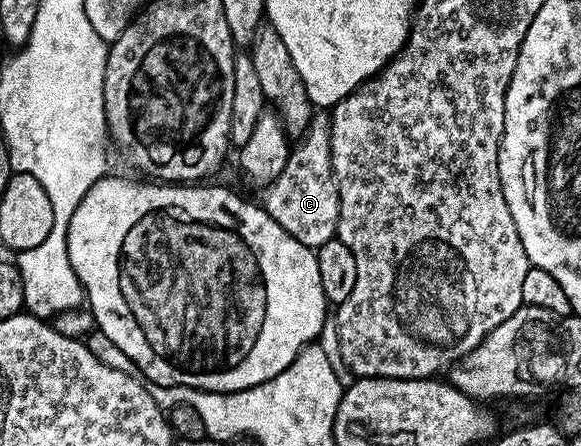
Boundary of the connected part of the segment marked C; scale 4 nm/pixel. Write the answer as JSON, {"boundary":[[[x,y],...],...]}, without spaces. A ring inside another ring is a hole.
{"boundary":[[[318,112],[310,119],[310,129],[297,139],[288,156],[288,164],[276,176],[276,180],[265,187],[266,195],[260,198],[263,210],[284,228],[300,244],[317,248],[328,244],[338,233],[338,189],[332,172],[330,151],[330,120],[325,113]]]}

